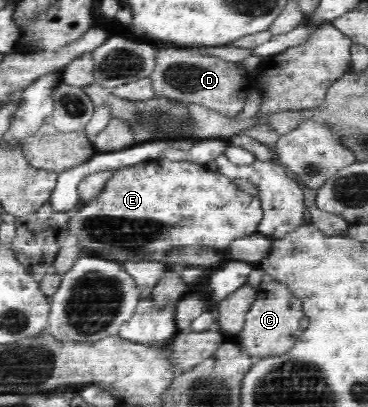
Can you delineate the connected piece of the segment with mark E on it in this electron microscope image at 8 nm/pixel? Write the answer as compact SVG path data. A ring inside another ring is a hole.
M193 159L189 162L169 162L169 160L149 160L148 162L131 165L128 167L122 167L116 172L116 175L107 183L106 189L95 199L88 203L81 203L77 207L76 213L71 217L69 221L69 231L78 238L78 244L84 246L87 251L91 251L97 254L99 257L113 259L117 262L123 263L124 261L133 260L133 262L139 262L139 260L149 260L147 256L153 252L153 254L161 255L163 252L167 252L171 246L189 246L189 244L205 244L216 250L224 250L225 246L235 240L235 238L241 238L241 236L249 236L257 232L257 224L263 216L261 205L259 204L259 198L251 194L245 193L240 190L232 181L230 177L223 176L219 172L210 171L206 166L201 166L197 161Z

